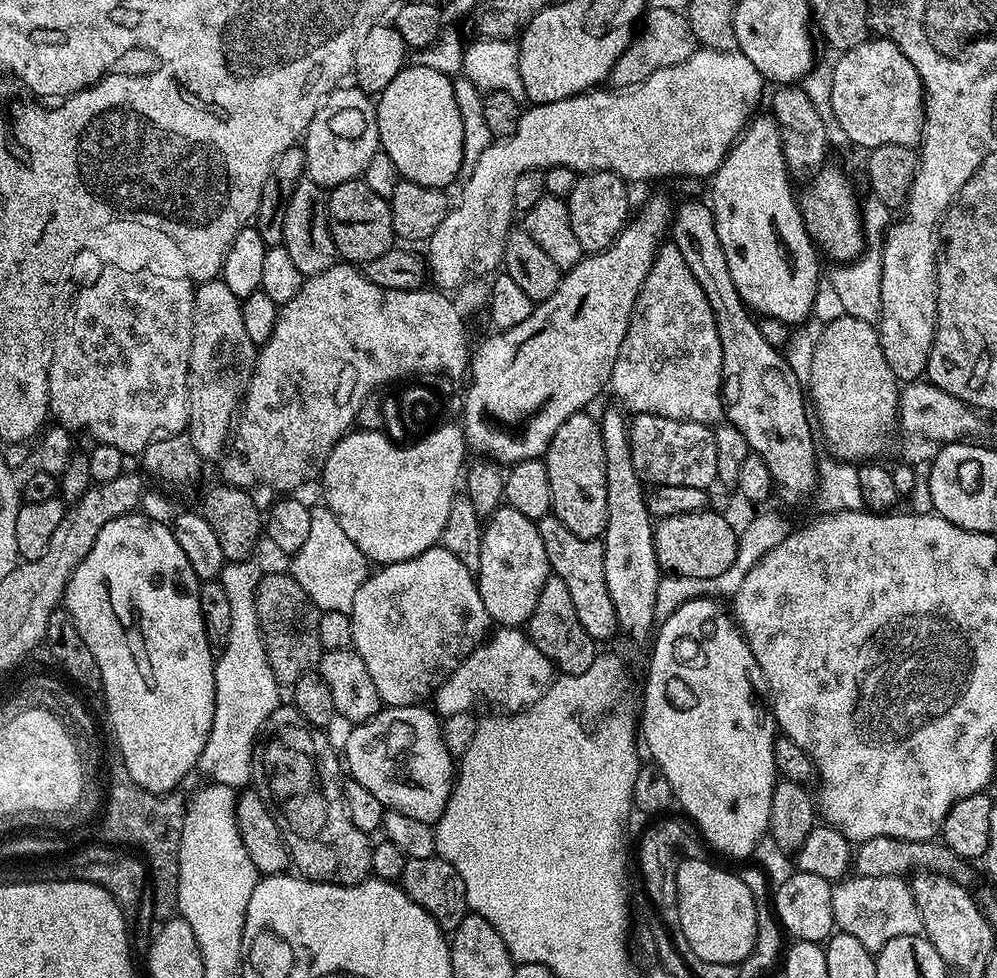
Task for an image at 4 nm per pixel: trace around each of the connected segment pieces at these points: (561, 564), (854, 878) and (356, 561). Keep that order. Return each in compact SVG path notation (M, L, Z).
M551 514L537 521L537 528L546 546L549 567L569 587L578 620L592 640L603 642L615 633L618 634L620 630L618 618L605 580L603 541L584 539L574 534L559 518Z
M855 874L839 881L832 889L834 925L839 931L850 934L862 942L874 954L879 952L890 938L915 936L921 931L918 906L907 879L866 878Z
M326 506L319 507L312 508L310 534L306 542L302 542L298 551L291 553L290 574L321 612L338 610L351 613L354 594L358 594L370 575L370 561L362 554L362 550L358 550L358 546L354 546L354 542L350 542L346 530L342 530L338 518L334 518L330 509Z

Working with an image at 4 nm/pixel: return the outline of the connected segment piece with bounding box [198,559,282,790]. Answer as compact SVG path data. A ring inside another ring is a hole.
M255 559L233 560L225 563L220 571L218 583L222 590L226 590L226 599L230 602L230 638L226 638L226 646L219 649L214 660L214 722L206 746L202 746L198 765L199 771L204 771L211 783L225 784L237 790L251 785L256 735L266 718L270 718L272 711L282 704L282 688L270 670L258 626L256 587L262 569L256 563Z

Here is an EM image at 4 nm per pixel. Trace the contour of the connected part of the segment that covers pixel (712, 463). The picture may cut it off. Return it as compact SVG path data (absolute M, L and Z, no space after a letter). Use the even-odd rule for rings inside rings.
M642 412L631 417L628 434L633 461L649 485L708 490L717 483L718 450L714 450L714 431L709 425Z

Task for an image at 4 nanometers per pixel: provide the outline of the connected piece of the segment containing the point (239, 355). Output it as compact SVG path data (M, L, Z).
M220 278L203 281L196 288L196 322L192 327L192 353L188 363L190 411L186 432L192 437L201 458L219 457L225 451L224 443L227 440L229 443L234 417L248 388L252 368L256 365L258 346L246 334L241 301L241 297L230 294L230 286L226 286Z

